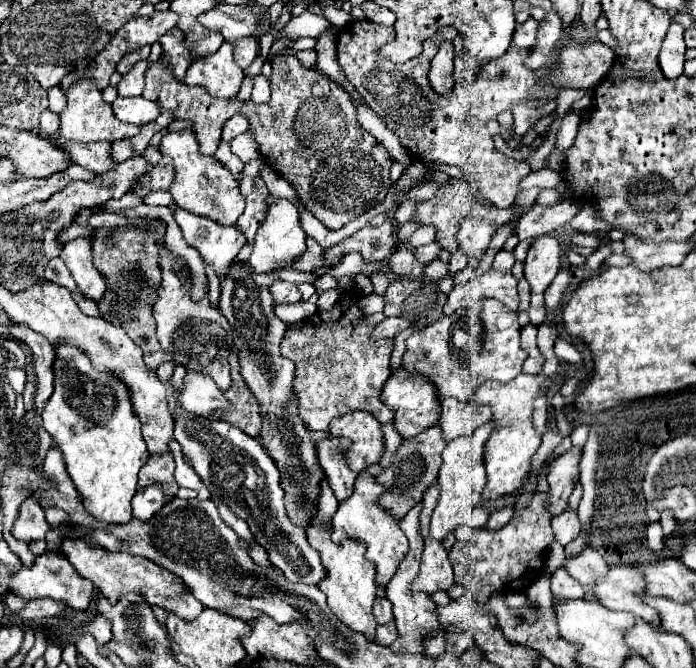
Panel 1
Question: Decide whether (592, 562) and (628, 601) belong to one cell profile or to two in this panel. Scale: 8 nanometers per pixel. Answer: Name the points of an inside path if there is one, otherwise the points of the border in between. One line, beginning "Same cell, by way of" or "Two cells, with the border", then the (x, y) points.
Two cells, with the border (594, 599), (592, 585), (597, 580), (600, 580), (603, 576), (605, 576), (608, 570), (608, 565)

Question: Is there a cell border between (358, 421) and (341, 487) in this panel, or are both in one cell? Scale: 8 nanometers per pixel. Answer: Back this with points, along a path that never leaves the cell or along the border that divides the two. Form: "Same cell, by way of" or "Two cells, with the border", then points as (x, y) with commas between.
Two cells, with the border (329, 435), (350, 438), (353, 441), (349, 450), (347, 450), (347, 460), (351, 470), (356, 472), (357, 475)

